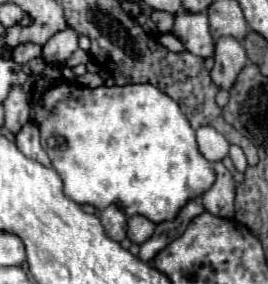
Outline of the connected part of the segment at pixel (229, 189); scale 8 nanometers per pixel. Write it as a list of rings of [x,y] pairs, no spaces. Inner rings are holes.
[[[223,162],[213,164],[217,172],[217,182],[203,194],[201,202],[207,212],[233,220],[235,218],[235,192],[237,192],[237,182],[231,176],[231,172],[223,166]]]

